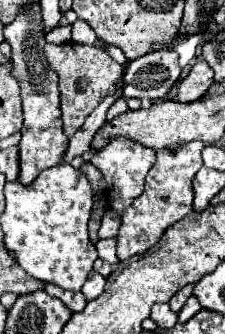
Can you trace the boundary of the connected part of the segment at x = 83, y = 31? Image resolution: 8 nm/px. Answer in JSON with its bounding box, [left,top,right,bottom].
[73,20,101,46]

